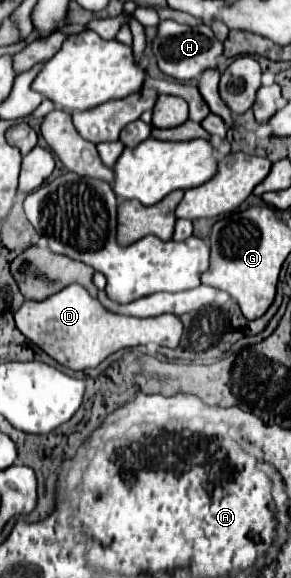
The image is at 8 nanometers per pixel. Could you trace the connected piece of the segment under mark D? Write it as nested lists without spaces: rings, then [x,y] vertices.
[[[68,285],[66,289],[44,301],[26,301],[16,311],[16,327],[26,339],[46,351],[52,359],[74,371],[98,367],[108,355],[124,347],[148,343],[178,347],[182,337],[182,321],[176,315],[168,313],[148,319],[118,315],[104,309],[104,305],[98,299],[90,297],[88,291],[80,285]]]

